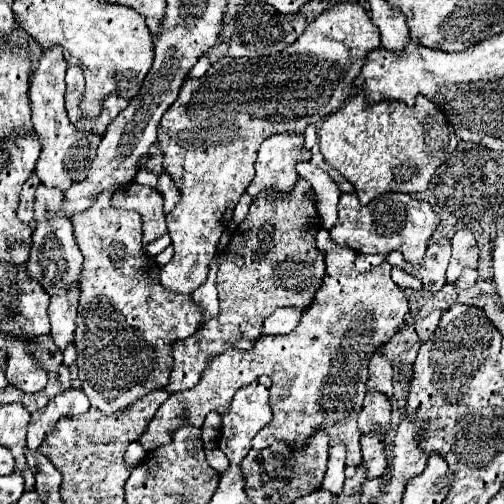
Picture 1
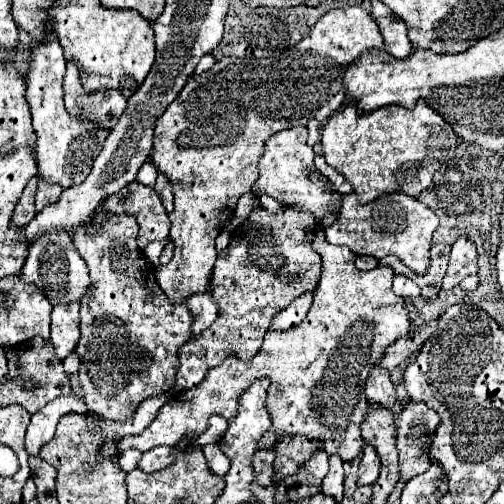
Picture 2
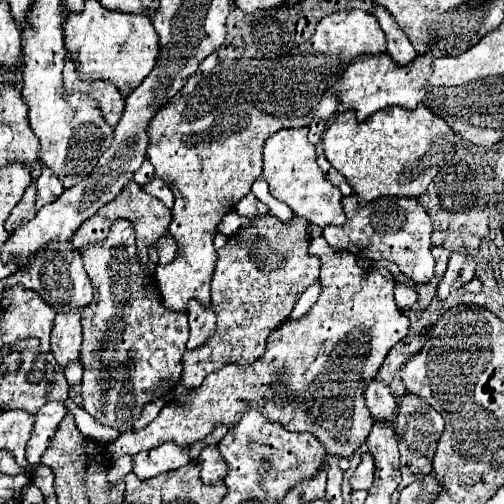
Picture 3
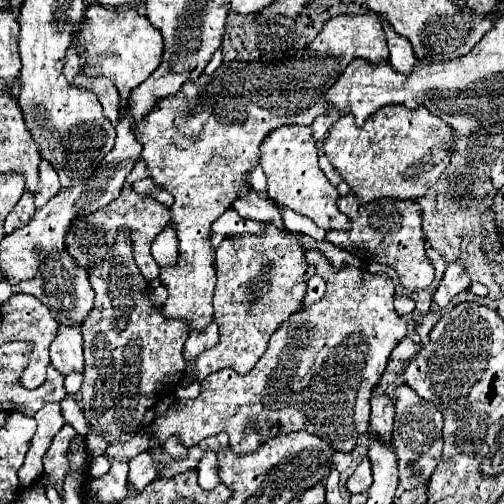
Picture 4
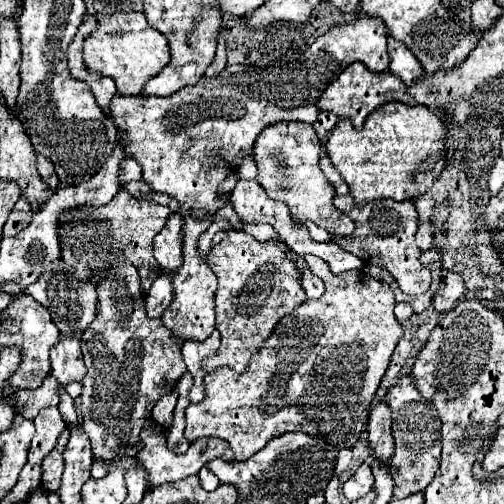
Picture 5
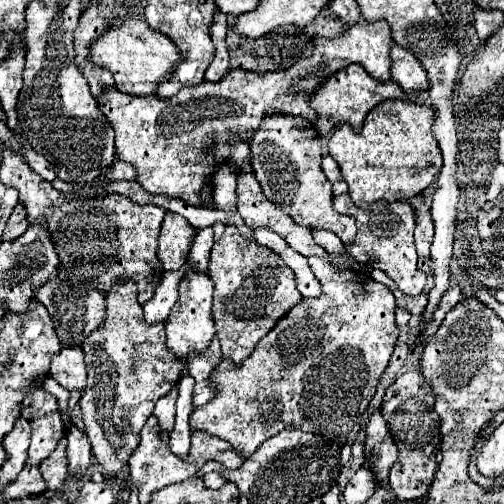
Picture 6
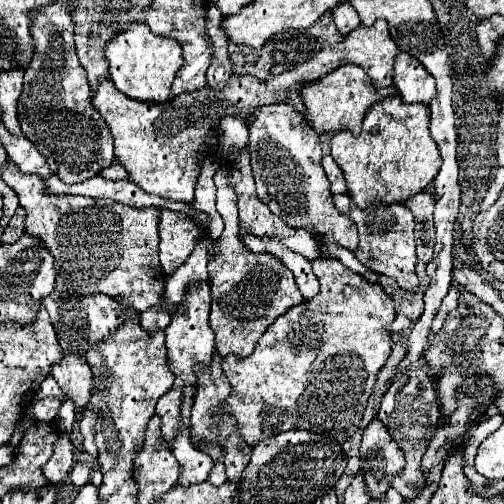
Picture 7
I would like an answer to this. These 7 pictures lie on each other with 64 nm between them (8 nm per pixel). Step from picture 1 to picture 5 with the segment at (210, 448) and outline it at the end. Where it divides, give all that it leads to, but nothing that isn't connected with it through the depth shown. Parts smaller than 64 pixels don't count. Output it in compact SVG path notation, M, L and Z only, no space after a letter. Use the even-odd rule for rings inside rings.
M200 470L198 472L198 477L204 490L216 490L216 488L218 488L218 484L220 484L218 476L216 476L216 474L210 470Z

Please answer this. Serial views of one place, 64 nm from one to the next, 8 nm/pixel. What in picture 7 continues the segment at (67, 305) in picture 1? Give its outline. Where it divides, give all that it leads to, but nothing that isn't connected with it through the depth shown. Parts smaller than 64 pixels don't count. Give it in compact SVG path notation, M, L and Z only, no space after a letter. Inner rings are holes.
M64 354L60 362L52 364L52 376L68 398L76 402L76 410L84 410L92 390L92 372L86 360L78 354Z

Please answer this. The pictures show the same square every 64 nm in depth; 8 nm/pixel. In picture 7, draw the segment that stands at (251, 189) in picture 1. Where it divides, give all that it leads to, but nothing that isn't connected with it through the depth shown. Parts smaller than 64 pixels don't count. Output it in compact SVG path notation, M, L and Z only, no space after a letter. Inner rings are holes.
M272 104L268 108L260 108L248 126L248 152L252 156L256 192L270 210L280 214L280 218L292 228L304 228L312 236L328 236L340 246L356 250L356 224L348 216L340 214L332 202L330 184L322 170L322 144L306 118L292 110L290 104Z

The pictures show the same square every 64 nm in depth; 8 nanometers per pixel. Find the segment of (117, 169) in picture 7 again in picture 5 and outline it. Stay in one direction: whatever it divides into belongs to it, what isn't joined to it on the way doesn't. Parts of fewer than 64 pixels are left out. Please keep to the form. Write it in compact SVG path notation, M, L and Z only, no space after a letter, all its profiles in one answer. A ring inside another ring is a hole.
M128 158L124 160L122 164L122 176L120 176L120 182L122 184L128 184L132 180L142 180L142 166L134 160L134 158Z

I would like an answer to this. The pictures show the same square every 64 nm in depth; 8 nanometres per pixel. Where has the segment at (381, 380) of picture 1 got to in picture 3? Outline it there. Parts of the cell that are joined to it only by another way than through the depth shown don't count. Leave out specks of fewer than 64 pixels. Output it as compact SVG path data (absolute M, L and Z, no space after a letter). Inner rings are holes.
M380 376L372 378L364 394L366 394L366 406L374 420L392 420L394 418L396 396L392 394L390 386L380 380Z

